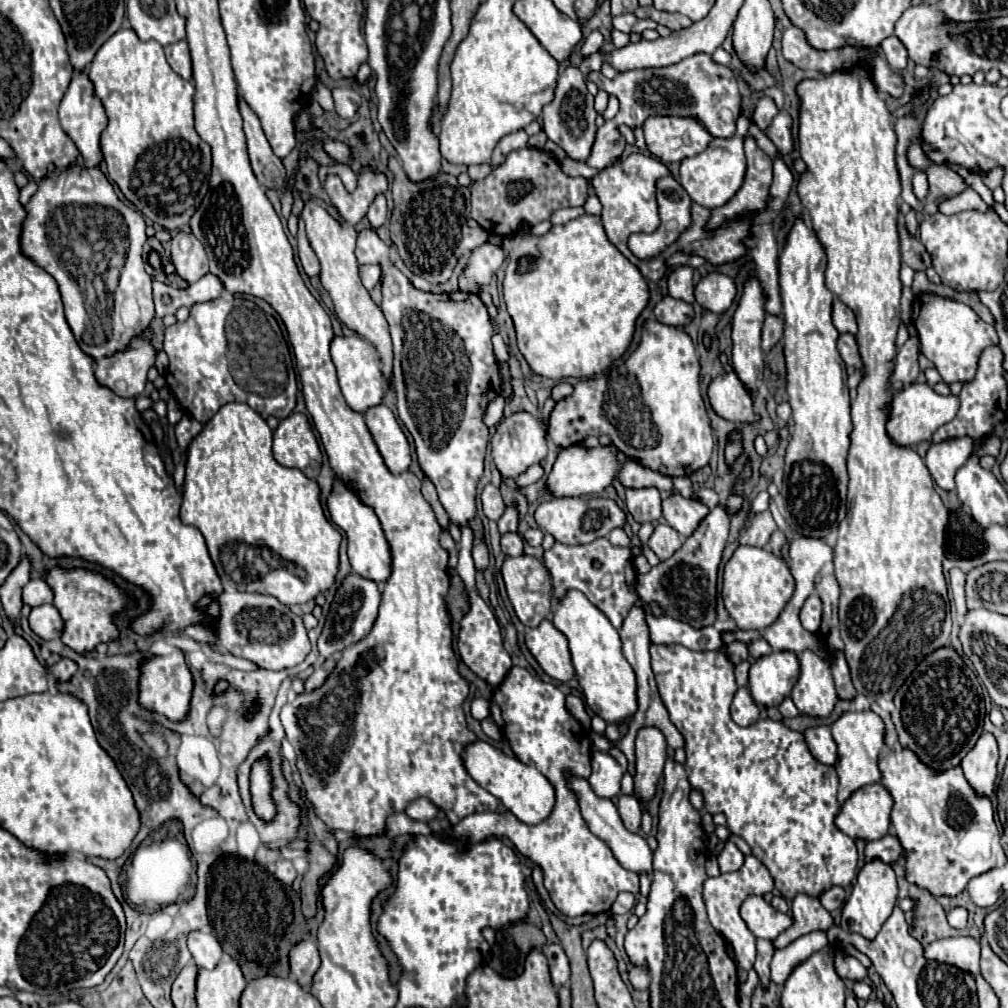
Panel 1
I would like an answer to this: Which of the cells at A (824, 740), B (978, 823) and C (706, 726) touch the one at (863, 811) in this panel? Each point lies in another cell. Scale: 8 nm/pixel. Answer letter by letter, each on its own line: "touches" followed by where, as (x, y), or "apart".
A: apart
B: touches (892, 805)
C: touches (839, 828)

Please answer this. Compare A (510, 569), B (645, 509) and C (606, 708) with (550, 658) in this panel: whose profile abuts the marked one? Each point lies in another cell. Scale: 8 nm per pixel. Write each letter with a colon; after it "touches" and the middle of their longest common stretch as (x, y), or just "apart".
A: touches (536, 626)
B: apart
C: touches (567, 645)

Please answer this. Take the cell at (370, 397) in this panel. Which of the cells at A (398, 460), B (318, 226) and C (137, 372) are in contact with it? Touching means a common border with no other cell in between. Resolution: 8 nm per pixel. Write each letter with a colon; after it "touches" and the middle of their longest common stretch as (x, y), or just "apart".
A: touches (373, 406)
B: touches (376, 350)
C: apart

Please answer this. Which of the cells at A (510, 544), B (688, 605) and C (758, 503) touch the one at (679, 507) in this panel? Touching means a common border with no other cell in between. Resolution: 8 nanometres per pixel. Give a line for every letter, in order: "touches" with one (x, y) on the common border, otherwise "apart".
A: apart
B: touches (697, 526)
C: apart

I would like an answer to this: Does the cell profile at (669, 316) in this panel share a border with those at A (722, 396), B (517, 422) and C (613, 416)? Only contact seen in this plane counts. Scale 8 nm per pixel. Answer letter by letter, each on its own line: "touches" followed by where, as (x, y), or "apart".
A: apart
B: apart
C: touches (668, 324)

